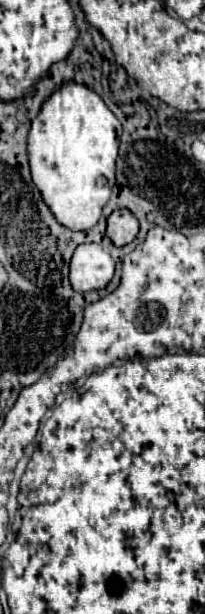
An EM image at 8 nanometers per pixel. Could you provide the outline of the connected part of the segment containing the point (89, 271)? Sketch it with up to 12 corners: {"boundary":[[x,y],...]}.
{"boundary":[[96,243],[78,245],[70,261],[74,291],[104,289],[114,259]]}

